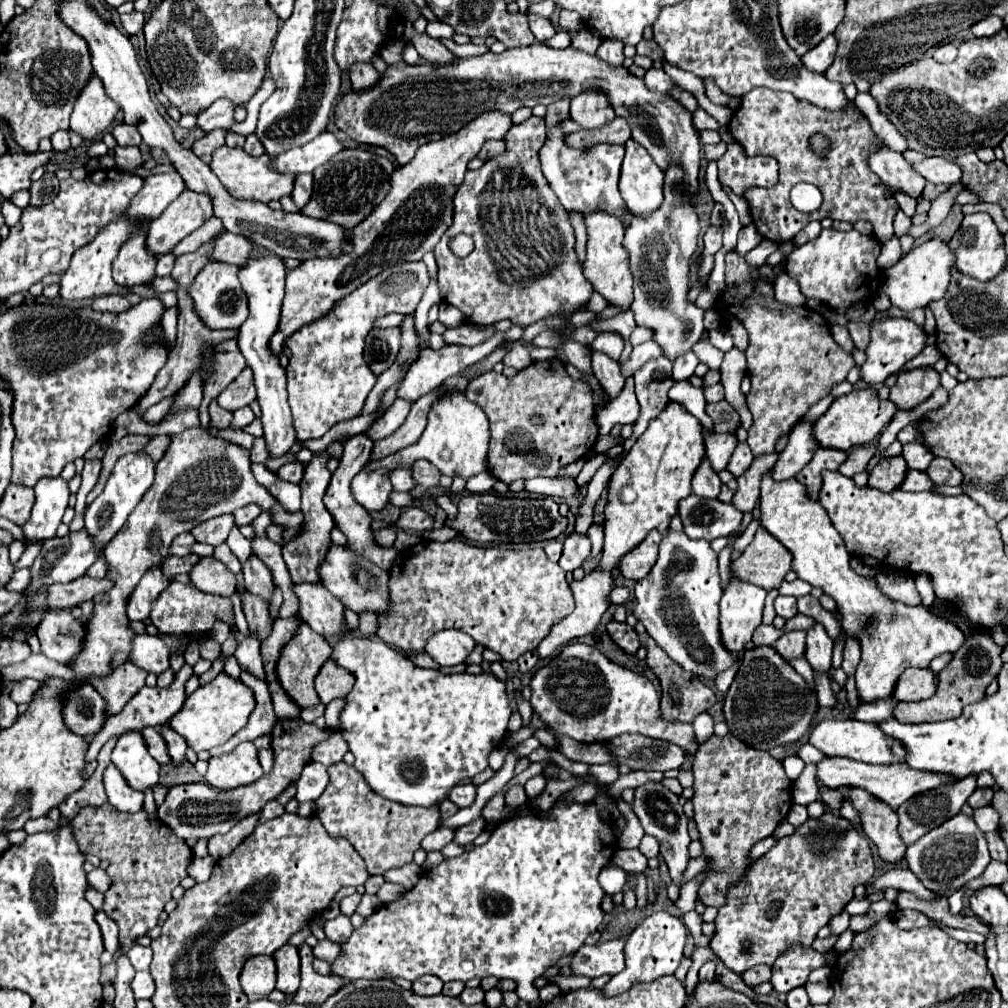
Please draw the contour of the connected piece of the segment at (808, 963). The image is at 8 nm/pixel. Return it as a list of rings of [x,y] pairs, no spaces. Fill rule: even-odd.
[[[788,947],[780,959],[772,965],[772,979],[774,991],[788,993],[794,987],[802,987],[808,981],[808,975],[812,969],[824,967],[826,955],[814,951],[812,947]]]

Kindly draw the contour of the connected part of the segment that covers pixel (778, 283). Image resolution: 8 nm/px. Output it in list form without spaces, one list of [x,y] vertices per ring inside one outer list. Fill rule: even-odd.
[[[786,269],[778,271],[774,275],[774,289],[776,289],[776,299],[786,305],[804,305],[806,297],[800,293],[798,283],[790,279]]]

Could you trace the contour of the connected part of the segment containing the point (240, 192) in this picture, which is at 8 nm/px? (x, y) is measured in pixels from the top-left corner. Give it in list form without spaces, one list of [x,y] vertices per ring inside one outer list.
[[[220,147],[220,151],[212,153],[210,169],[216,173],[220,183],[226,187],[226,191],[236,199],[256,199],[260,203],[270,203],[272,199],[280,199],[282,195],[290,195],[294,187],[294,175],[290,173],[274,173],[270,167],[270,157],[250,157],[244,155],[242,149],[232,147]]]

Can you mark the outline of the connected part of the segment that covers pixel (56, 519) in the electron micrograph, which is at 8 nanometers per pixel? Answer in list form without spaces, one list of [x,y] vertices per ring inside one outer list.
[[[62,477],[40,479],[34,487],[36,503],[32,507],[30,521],[22,527],[24,545],[42,543],[56,537],[56,529],[62,523],[62,515],[68,507],[68,483]]]

